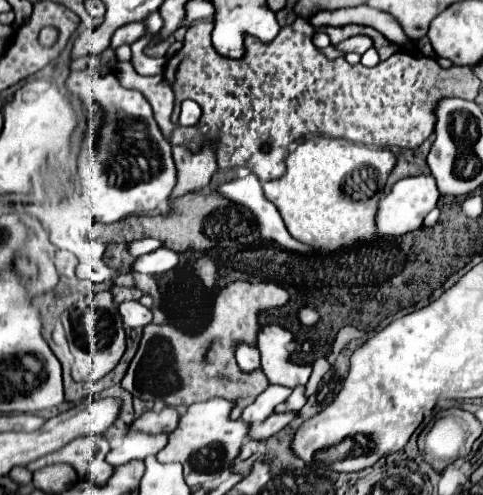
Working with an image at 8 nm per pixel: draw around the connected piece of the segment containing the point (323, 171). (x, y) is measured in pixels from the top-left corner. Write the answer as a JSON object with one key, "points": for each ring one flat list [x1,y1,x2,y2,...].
{"points":[[321,136,315,140,301,142,287,156,285,164,287,172,277,180,265,182,263,192,267,200,271,200,279,208,279,214,283,216,283,222,295,240,315,250,337,250,355,244,359,240,367,240,375,234,375,210,385,194,387,178,397,164,397,158,391,150,385,148,369,150,363,144,347,142,343,138]]}

